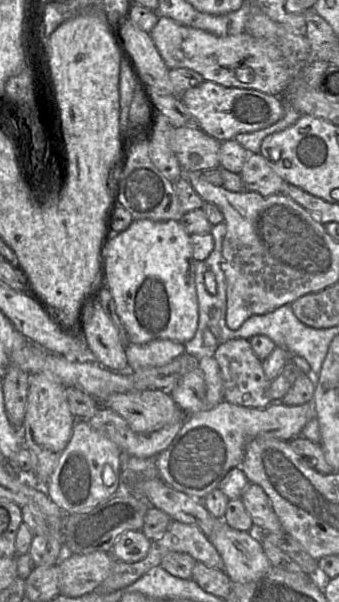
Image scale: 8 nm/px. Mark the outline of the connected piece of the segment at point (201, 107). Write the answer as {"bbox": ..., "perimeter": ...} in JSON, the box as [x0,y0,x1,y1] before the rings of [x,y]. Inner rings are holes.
{"bbox":[179,81,284,142],"perimeter":[[[204,81],[179,96],[200,128],[219,142],[232,140],[240,133],[264,129],[284,115],[283,98],[254,89],[227,88],[212,81]]]}

